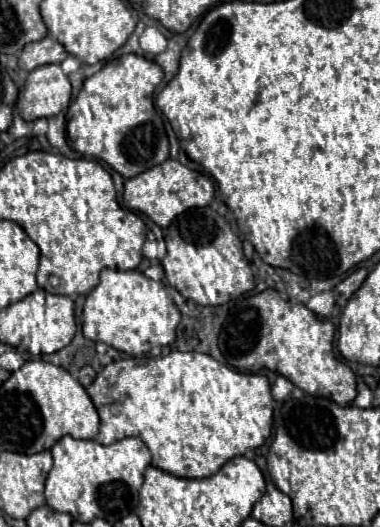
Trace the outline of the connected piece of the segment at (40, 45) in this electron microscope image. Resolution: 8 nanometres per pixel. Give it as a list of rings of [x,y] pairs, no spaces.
[[[45,36],[39,42],[31,42],[21,50],[19,56],[19,68],[31,72],[37,66],[43,64],[59,64],[68,56],[65,48],[51,36]]]

